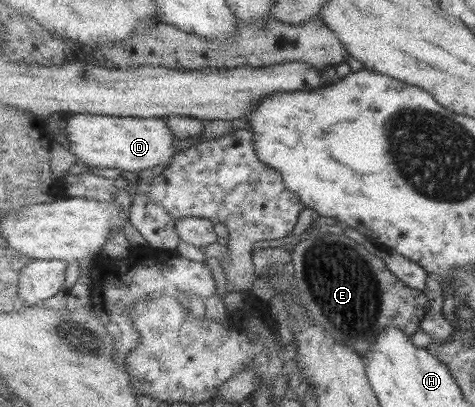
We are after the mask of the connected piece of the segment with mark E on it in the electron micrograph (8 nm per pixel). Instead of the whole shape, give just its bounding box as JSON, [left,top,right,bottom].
[292,232,431,357]

